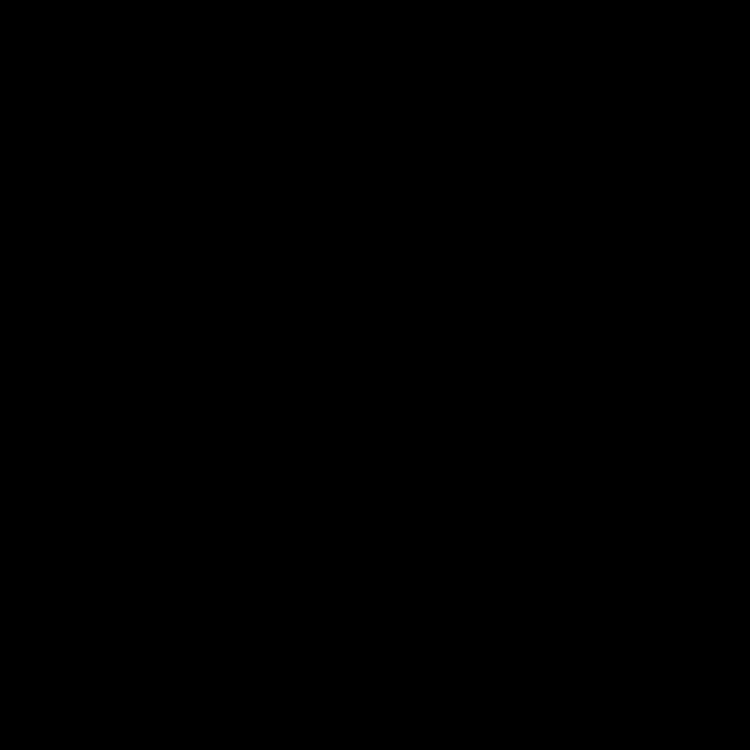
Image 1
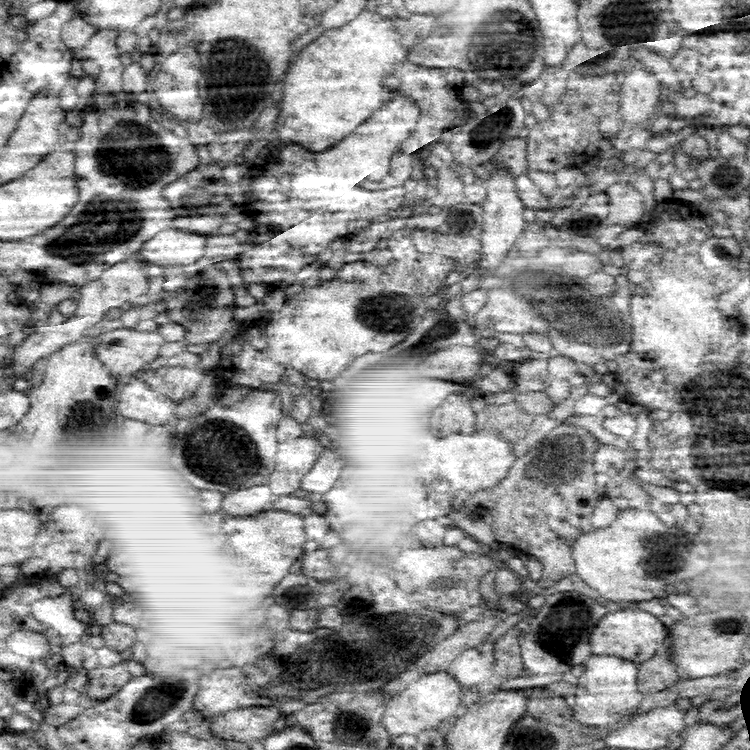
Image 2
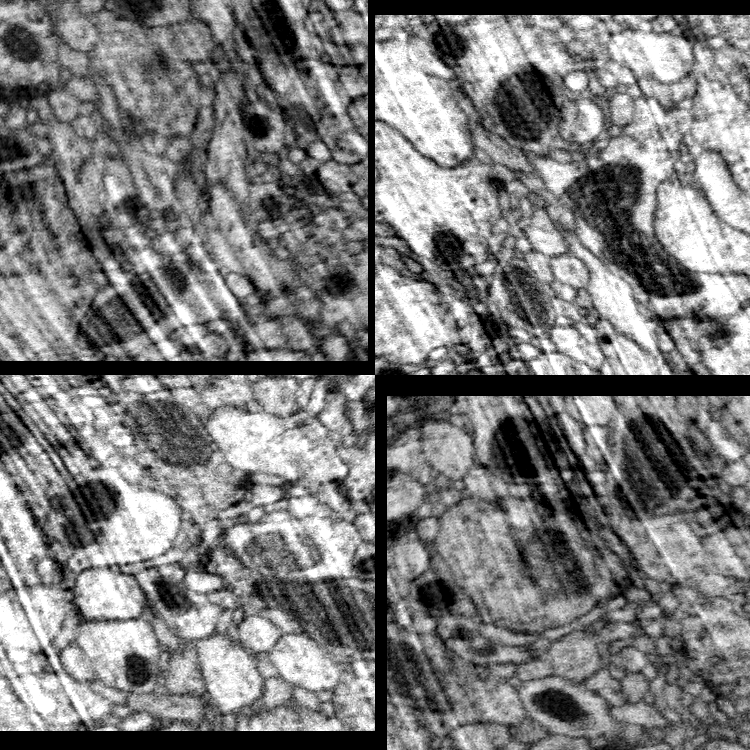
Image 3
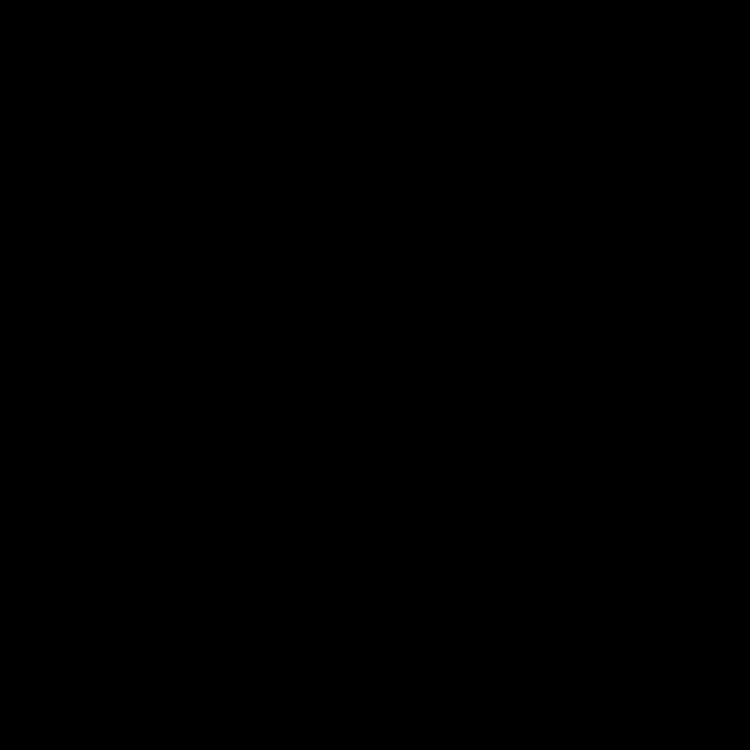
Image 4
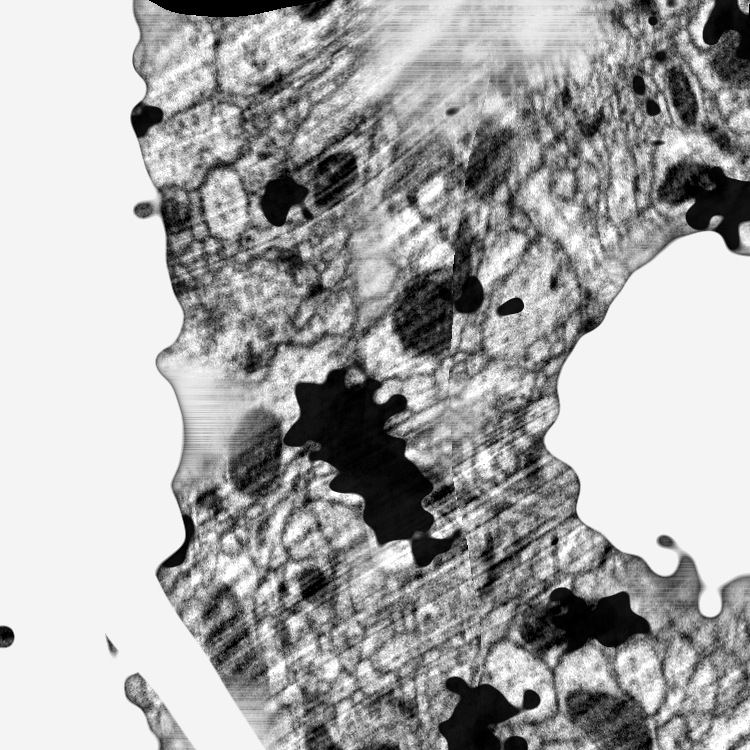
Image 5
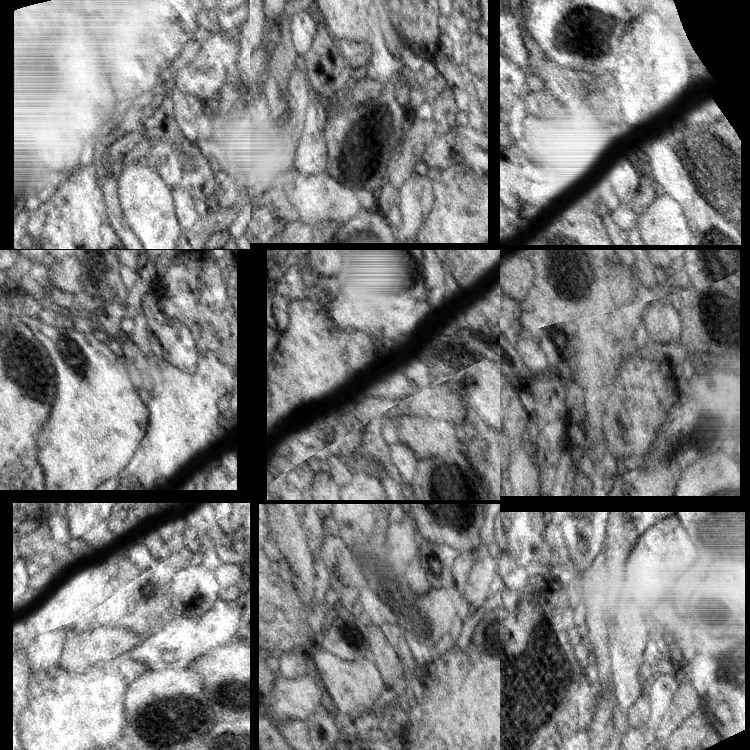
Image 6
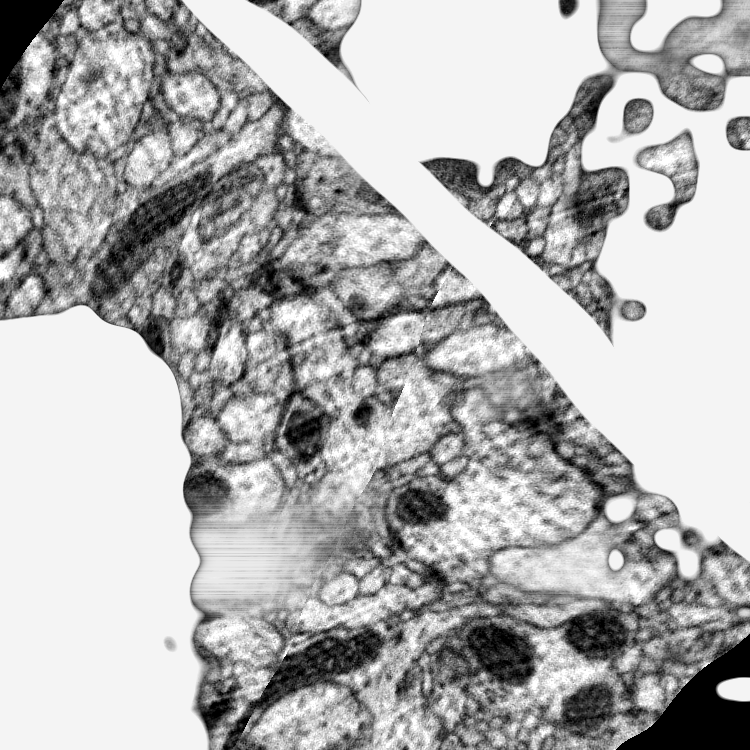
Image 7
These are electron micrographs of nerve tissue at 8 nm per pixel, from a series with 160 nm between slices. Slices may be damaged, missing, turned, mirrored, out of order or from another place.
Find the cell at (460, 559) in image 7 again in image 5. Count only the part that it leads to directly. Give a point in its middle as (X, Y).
(186, 357)

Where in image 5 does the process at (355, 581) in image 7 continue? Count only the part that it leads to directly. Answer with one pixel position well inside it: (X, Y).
(223, 199)

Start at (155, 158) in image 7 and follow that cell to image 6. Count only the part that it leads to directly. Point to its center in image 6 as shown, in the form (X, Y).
(665, 232)

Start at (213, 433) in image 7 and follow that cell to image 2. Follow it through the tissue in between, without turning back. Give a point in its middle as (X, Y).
(241, 503)

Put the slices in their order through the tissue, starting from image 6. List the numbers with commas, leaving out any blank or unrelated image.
6, 5, 2, 3, 7

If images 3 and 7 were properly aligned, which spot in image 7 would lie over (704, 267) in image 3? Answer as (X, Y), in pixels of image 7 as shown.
(266, 716)

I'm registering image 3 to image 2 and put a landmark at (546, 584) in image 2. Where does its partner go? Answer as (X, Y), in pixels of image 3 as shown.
(188, 555)

